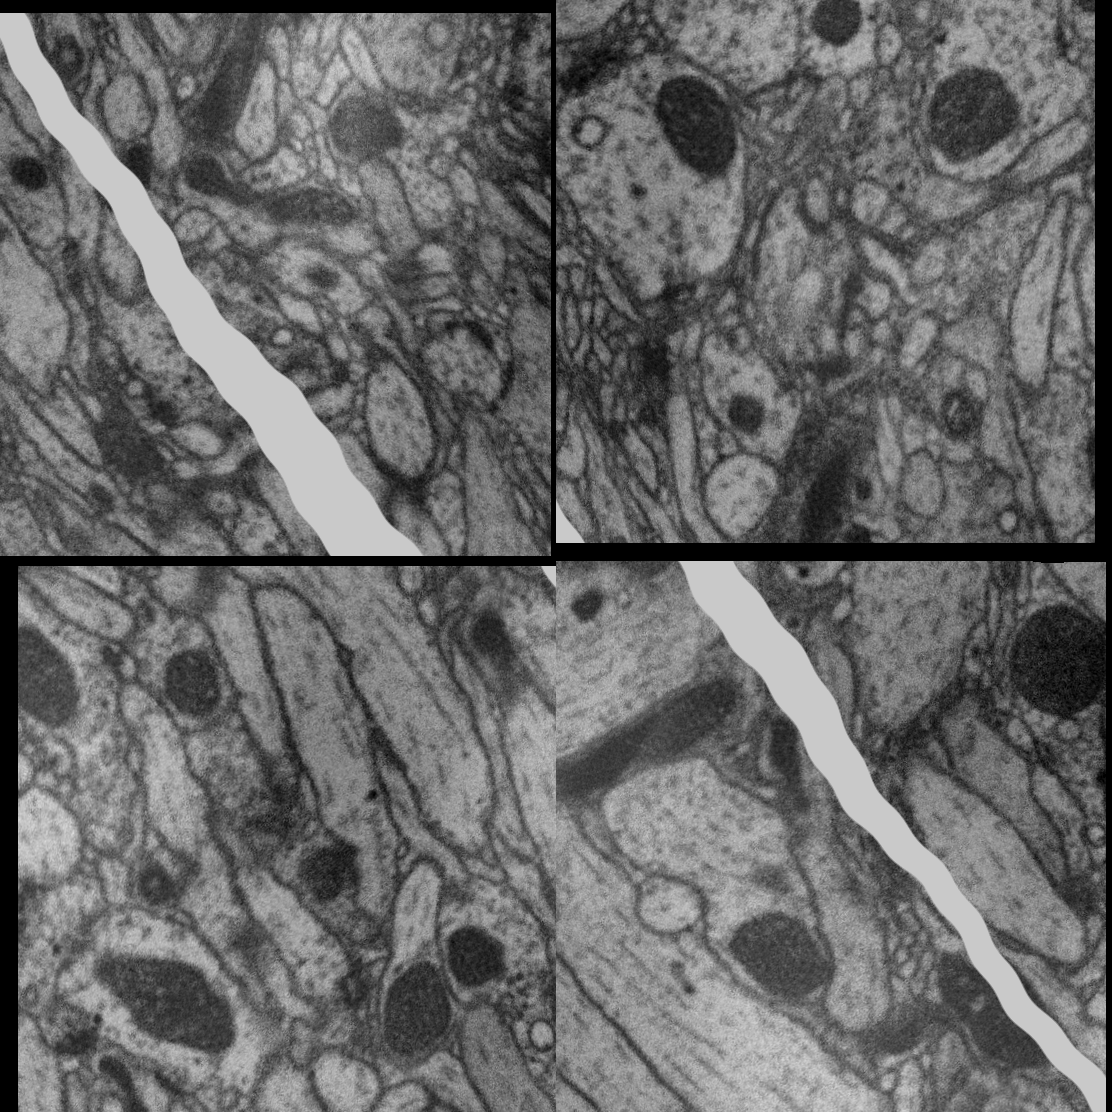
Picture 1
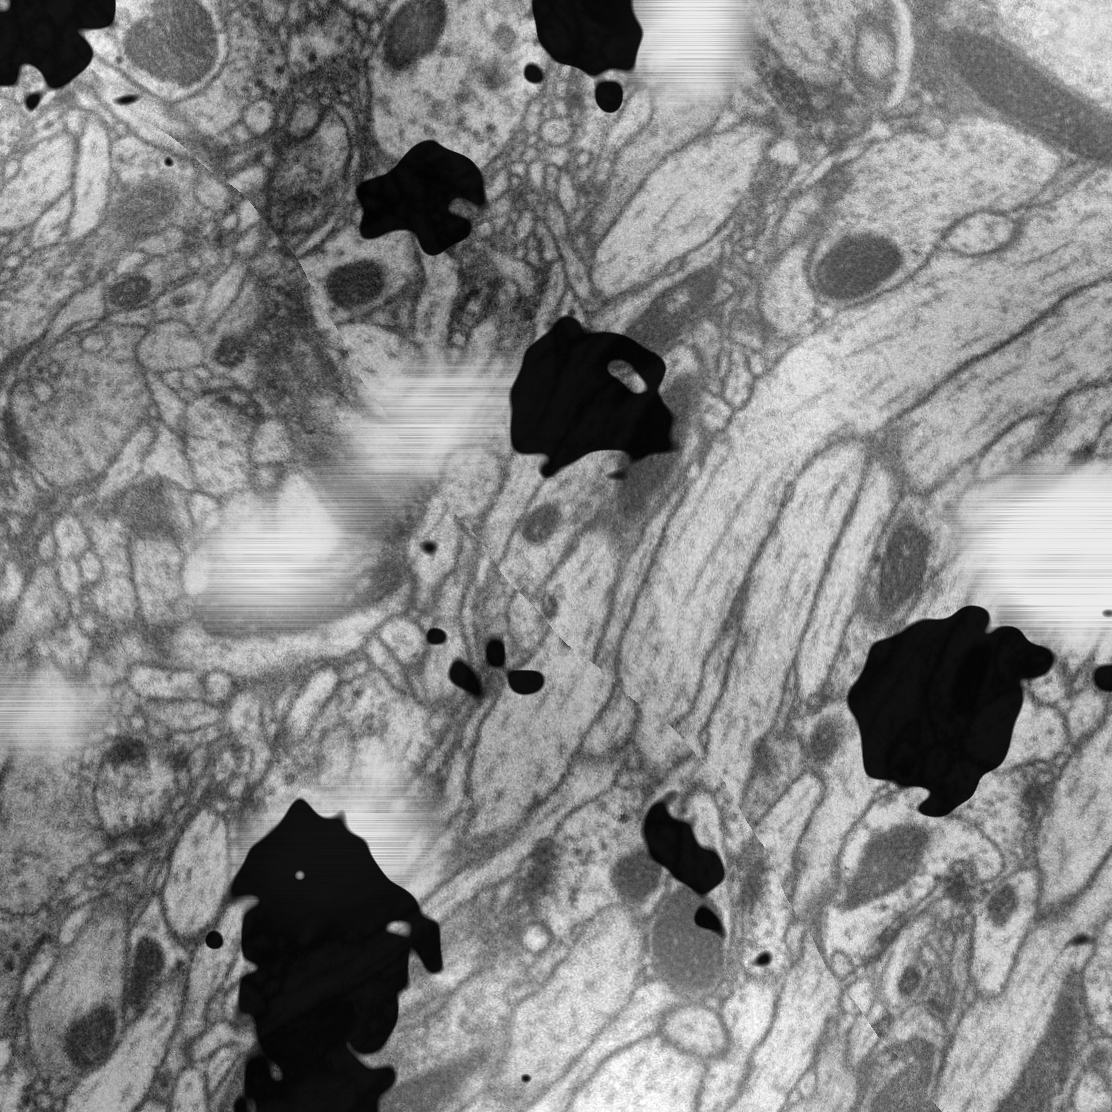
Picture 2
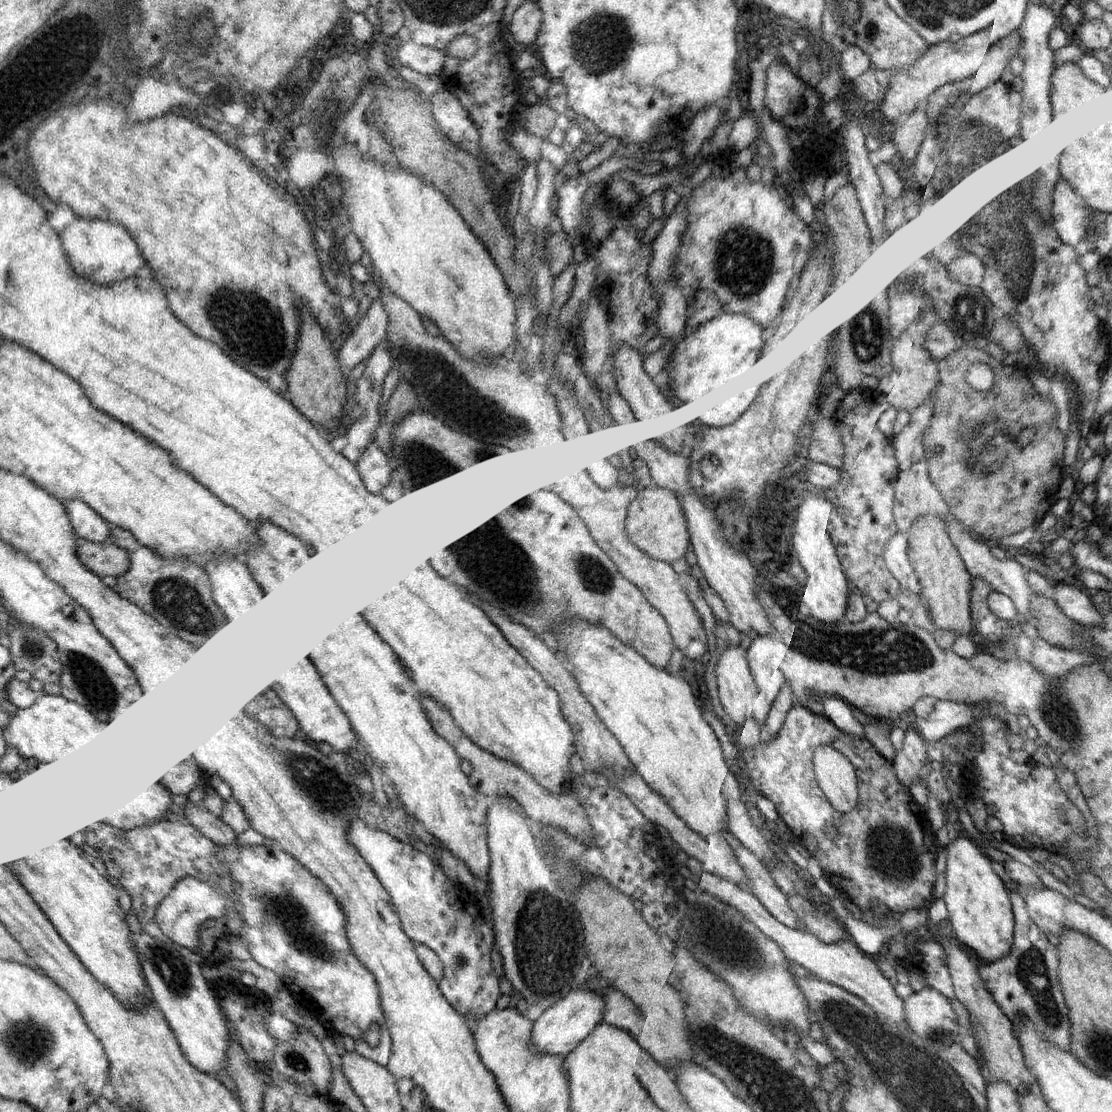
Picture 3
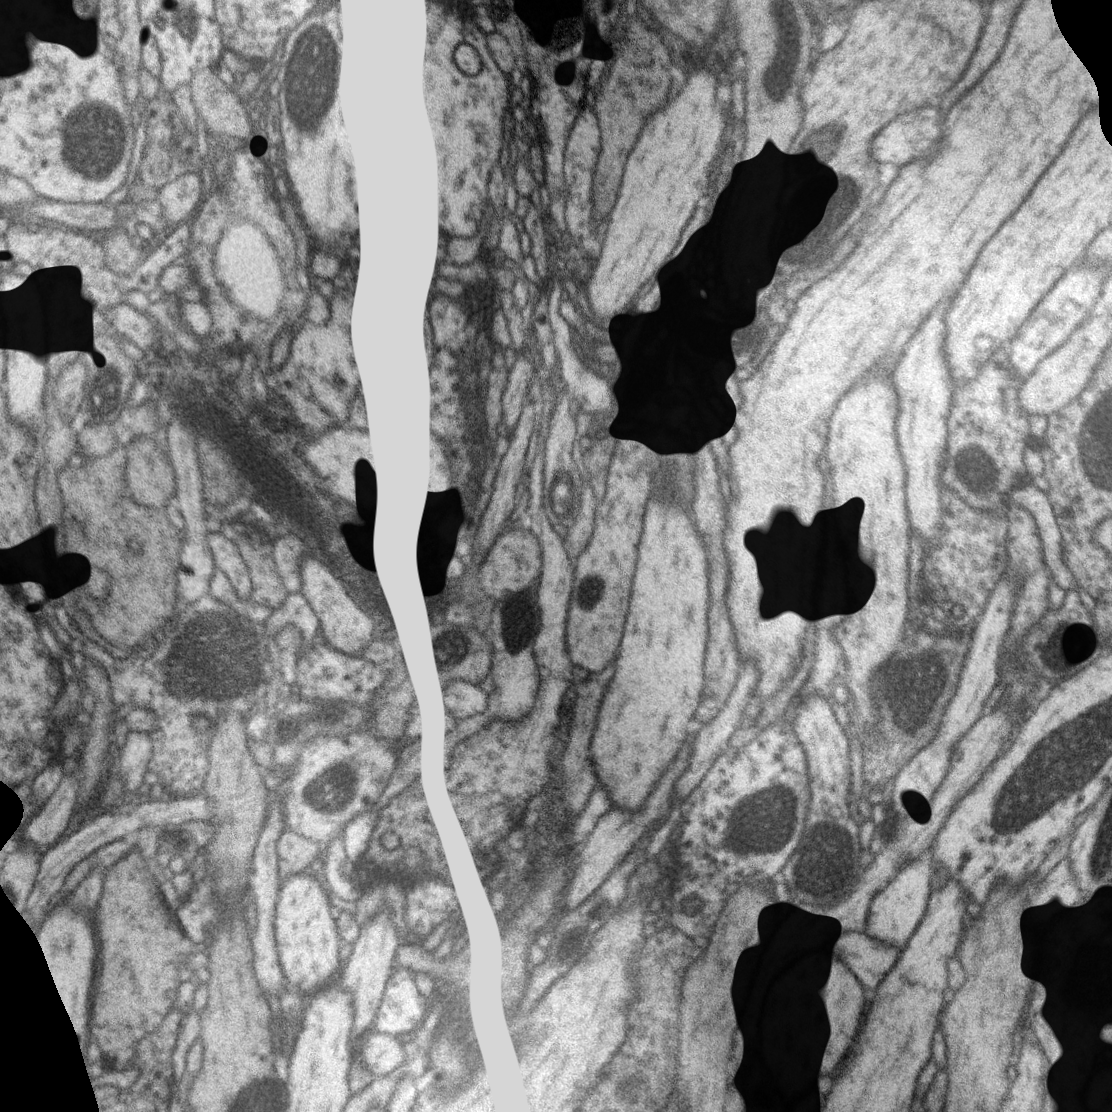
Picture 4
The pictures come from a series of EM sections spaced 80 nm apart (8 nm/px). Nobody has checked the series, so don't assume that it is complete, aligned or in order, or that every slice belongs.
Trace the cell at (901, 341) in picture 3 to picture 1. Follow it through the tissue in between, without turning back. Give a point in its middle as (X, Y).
(921, 491)

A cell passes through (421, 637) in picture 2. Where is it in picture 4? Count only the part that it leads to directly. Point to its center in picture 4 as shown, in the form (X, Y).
(466, 700)

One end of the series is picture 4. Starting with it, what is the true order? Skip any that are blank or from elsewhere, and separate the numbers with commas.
4, 1, 2, 3

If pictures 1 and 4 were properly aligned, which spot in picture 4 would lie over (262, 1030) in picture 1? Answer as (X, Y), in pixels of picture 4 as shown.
(975, 829)

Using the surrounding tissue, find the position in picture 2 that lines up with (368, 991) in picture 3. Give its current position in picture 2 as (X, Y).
(840, 926)

